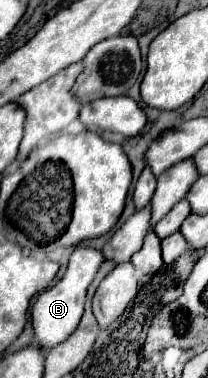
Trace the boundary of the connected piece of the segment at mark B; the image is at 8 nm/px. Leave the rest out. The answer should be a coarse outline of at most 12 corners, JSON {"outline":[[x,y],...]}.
{"outline":[[76,248],[32,306],[34,342],[52,350],[78,326],[104,256]]}

